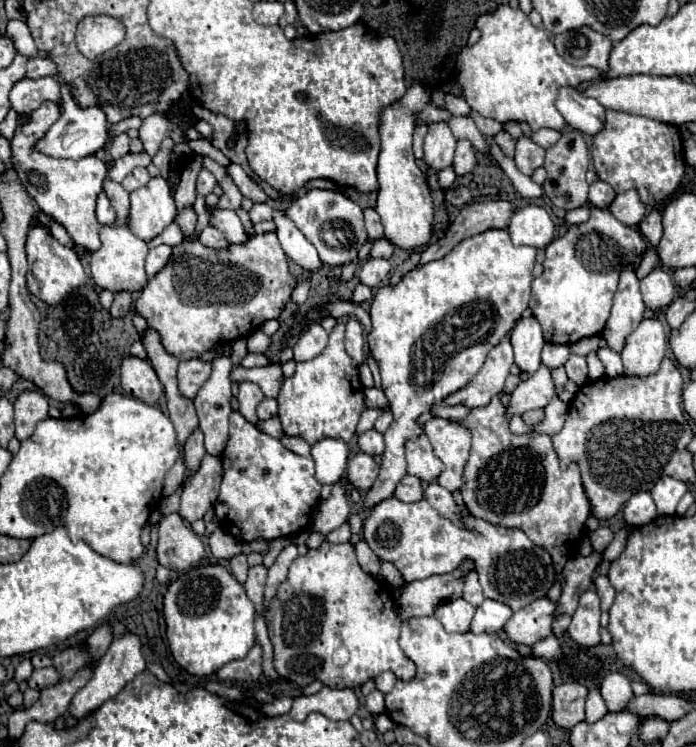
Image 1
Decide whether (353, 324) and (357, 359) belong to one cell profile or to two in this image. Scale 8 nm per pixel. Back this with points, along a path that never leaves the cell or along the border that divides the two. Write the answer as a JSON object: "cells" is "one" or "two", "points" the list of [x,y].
{"cells":"one","points":[[357,341]]}

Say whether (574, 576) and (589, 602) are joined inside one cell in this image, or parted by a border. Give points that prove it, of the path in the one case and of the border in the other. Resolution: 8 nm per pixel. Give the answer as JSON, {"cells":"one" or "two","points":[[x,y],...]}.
{"cells":"two","points":[[567,632],[572,617],[576,612],[578,601],[580,600],[580,595],[583,595],[584,591],[587,591],[589,588],[593,587]]}

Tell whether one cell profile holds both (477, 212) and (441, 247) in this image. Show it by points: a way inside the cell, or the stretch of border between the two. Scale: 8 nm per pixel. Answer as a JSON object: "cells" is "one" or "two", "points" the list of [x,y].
{"cells":"one","points":[[462,231]]}

